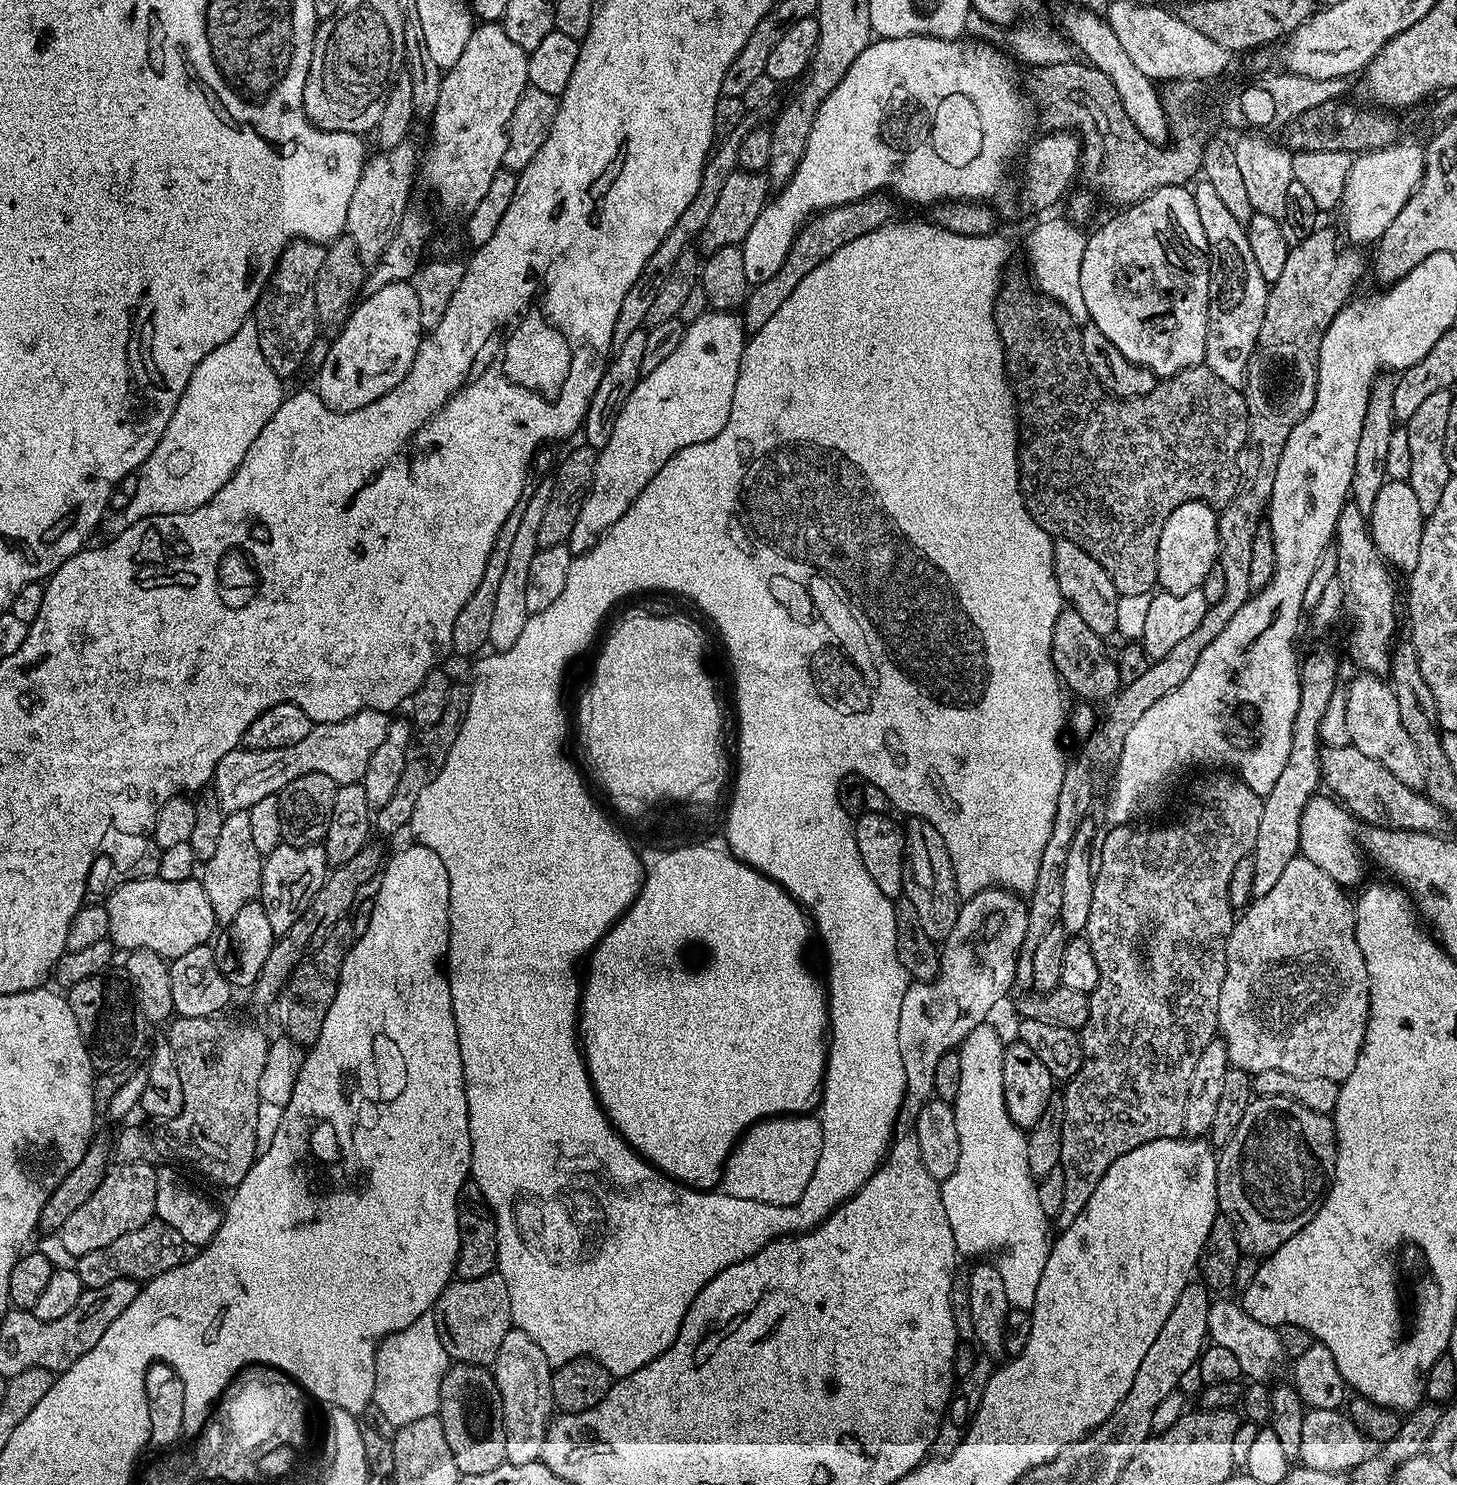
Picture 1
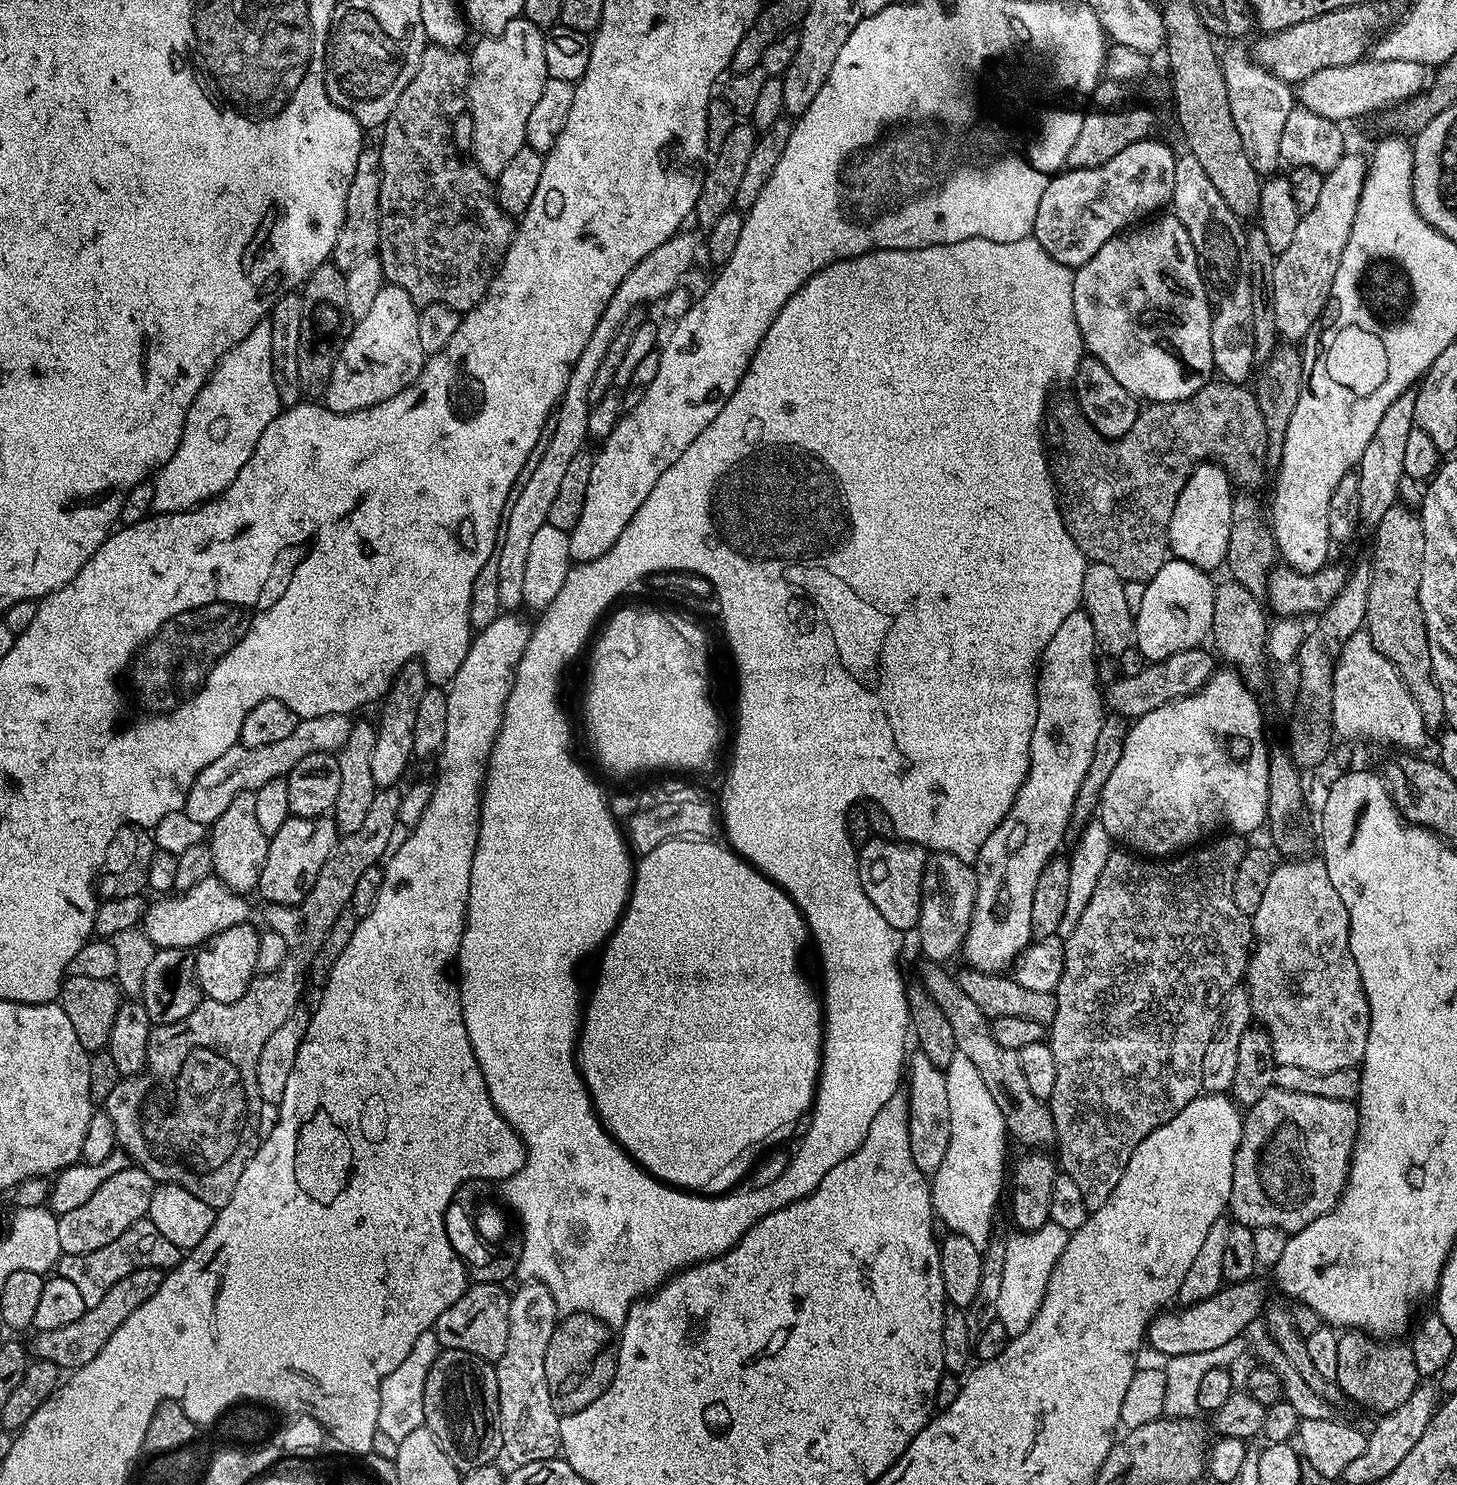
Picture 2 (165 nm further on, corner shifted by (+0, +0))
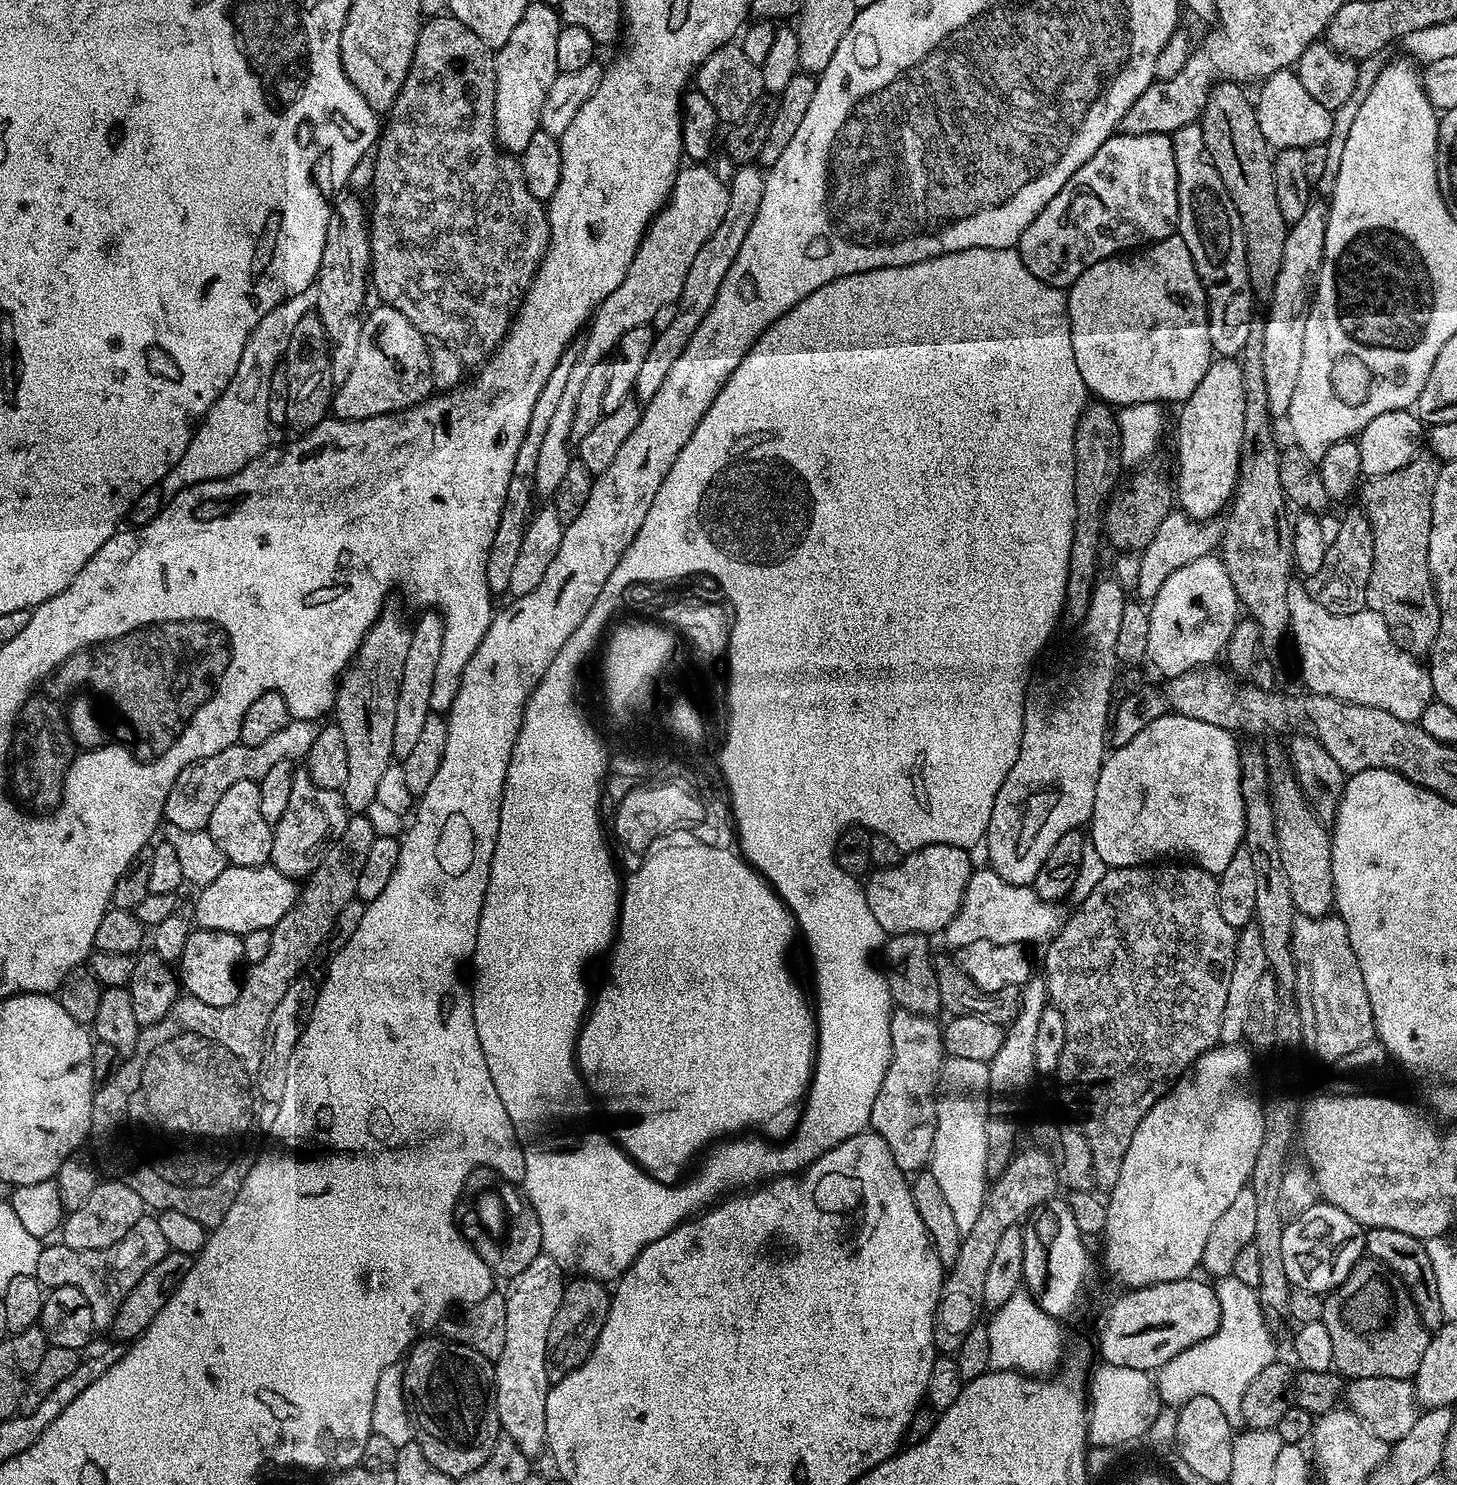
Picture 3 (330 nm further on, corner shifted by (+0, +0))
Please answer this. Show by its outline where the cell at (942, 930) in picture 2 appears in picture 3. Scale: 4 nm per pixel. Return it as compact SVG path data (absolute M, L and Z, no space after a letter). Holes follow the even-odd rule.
M991 866L977 867L972 873L970 882L964 891L964 897L960 903L958 914L942 930L942 937L952 950L959 950L970 946L974 942L990 942L991 944L1023 944L1033 946L1041 940L1047 941L1056 935L1062 927L1059 907L1056 904L1046 902L1038 898L1038 894L1027 884L1011 884L1003 880Z

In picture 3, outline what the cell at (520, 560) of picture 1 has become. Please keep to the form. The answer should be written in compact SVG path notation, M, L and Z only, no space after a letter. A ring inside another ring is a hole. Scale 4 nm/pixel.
M700 162L681 167L672 193L644 231L642 242L630 262L630 270L626 270L626 274L620 277L618 290L608 295L590 317L583 337L584 345L579 345L574 367L566 378L564 393L558 407L554 409L546 435L542 438L542 447L538 450L538 466L534 466L534 492L537 497L551 498L558 490L566 470L574 463L573 453L568 453L568 444L572 440L574 406L578 406L578 394L590 370L594 370L594 366L598 366L611 353L622 334L626 334L626 330L634 330L634 326L643 324L651 325L654 314L662 306L675 304L679 300L682 282L686 282L686 273L690 270L690 262L694 262L694 257L698 250L702 250L706 238L710 238L710 234L718 230L718 222L722 222L726 215L727 205L728 184L719 180L711 167Z

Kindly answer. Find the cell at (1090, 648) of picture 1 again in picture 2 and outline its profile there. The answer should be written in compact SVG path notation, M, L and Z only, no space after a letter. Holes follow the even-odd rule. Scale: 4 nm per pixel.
M1201 646L1182 650L1165 660L1149 663L1140 674L1121 675L1120 679L1103 689L1107 711L1125 718L1139 718L1150 714L1150 710L1158 710L1158 706L1166 706L1175 700L1193 696L1199 688L1206 686L1206 682L1218 668L1217 657L1206 649L1207 647Z

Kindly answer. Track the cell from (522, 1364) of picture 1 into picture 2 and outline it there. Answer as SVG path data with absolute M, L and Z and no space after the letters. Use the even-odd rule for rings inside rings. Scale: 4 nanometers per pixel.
M524 1282L521 1285L517 1292L511 1293L510 1334L502 1358L494 1364L498 1378L500 1443L503 1455L508 1455L513 1465L550 1460L561 1451L560 1417L554 1410L554 1402L550 1402L550 1386L546 1386L546 1346L550 1346L550 1334L554 1334L558 1323L556 1303L544 1284Z

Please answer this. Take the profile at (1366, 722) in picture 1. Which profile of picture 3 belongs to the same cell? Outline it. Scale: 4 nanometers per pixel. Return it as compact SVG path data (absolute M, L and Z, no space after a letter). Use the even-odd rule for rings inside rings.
M1293 583L1288 590L1290 602L1290 640L1296 643L1296 656L1300 659L1300 672L1304 675L1305 689L1323 696L1333 696L1351 704L1374 706L1378 710L1386 710L1386 714L1394 714L1394 718L1402 718L1413 722L1419 721L1422 710L1433 700L1432 674L1424 668L1417 657L1411 656L1392 634L1388 623L1376 612L1363 611L1354 614L1330 614L1310 598L1307 587L1303 583Z

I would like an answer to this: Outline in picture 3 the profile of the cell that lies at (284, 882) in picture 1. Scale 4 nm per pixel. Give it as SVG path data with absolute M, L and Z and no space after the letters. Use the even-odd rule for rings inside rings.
M297 770L294 774L294 786L290 790L290 802L282 818L272 830L271 867L279 870L283 876L307 878L324 857L324 851L346 830L350 813L344 793L341 790L326 790L310 778L307 770Z

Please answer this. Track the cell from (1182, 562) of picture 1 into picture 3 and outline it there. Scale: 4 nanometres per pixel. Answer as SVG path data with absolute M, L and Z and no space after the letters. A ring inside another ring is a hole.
M1216 358L1202 374L1202 382L1194 389L1194 394L1183 401L1180 421L1176 424L1176 456L1180 459L1180 469L1174 480L1174 496L1179 511L1195 520L1211 520L1219 517L1233 499L1240 474L1240 455L1243 446L1245 425L1245 387L1242 380L1242 366L1236 358Z

